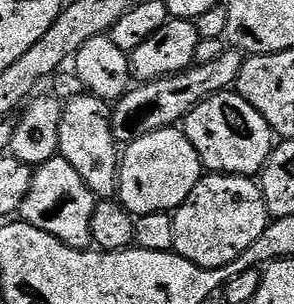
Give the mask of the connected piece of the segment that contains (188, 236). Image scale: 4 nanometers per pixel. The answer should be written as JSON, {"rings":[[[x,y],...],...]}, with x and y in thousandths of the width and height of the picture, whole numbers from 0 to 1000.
{"rings":[[[772,569],[690,576],[653,615],[639,655],[585,701],[592,720],[588,829],[667,865],[684,885],[735,885],[816,852],[925,717],[905,688],[888,605],[844,582]]]}

